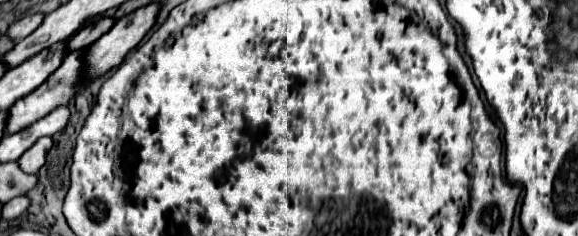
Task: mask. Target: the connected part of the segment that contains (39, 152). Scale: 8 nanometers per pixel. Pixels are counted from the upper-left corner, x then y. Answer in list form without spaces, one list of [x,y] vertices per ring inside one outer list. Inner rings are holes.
[[[41,137],[31,149],[27,149],[23,153],[23,157],[19,157],[19,165],[25,173],[37,173],[43,165],[45,165],[45,157],[47,151],[53,147],[53,139],[51,137]]]

